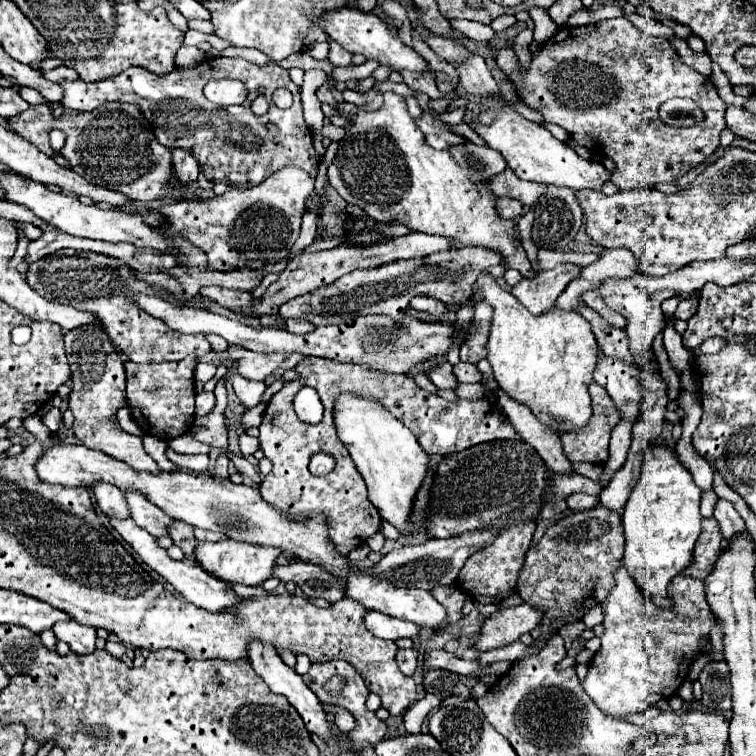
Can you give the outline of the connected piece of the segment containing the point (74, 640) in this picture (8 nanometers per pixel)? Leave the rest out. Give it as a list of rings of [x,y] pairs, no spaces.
[[[59,621],[55,627],[55,637],[65,641],[75,655],[89,655],[95,651],[95,629],[81,625],[77,621]]]

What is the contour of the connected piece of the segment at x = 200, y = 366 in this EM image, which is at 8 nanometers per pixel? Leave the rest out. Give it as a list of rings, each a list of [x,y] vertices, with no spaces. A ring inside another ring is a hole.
[[[197,363],[197,367],[195,367],[195,379],[199,379],[199,381],[203,381],[203,383],[207,383],[211,377],[215,377],[215,373],[217,373],[217,365],[215,363]]]

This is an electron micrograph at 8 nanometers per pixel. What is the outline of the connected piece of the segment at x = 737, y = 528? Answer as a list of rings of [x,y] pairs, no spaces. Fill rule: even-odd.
[[[719,499],[719,501],[717,501],[713,517],[717,519],[719,529],[721,529],[721,533],[723,533],[723,543],[729,543],[733,537],[737,537],[737,535],[741,535],[741,533],[747,531],[743,517],[741,517],[741,515],[735,511],[735,507],[733,507],[729,501],[725,501],[725,499]]]

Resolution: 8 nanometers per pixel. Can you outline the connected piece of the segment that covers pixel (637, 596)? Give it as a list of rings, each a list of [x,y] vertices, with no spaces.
[[[619,565],[615,571],[615,587],[607,595],[607,599],[601,601],[605,613],[605,633],[601,635],[601,649],[589,661],[589,671],[587,677],[581,681],[581,687],[593,699],[593,703],[613,719],[625,721],[633,713],[643,713],[647,707],[657,705],[663,699],[671,699],[687,679],[689,665],[699,655],[699,639],[703,635],[709,635],[715,623],[715,617],[705,601],[703,581],[677,575],[667,587],[667,597],[673,601],[673,609],[661,609],[657,605],[651,605],[651,599],[645,597],[639,585],[629,577],[627,569]]]

